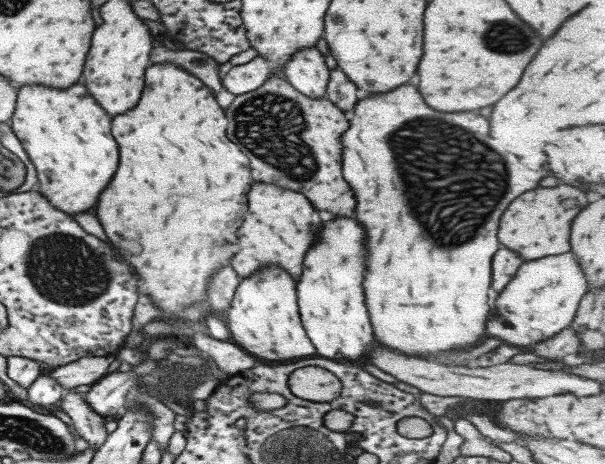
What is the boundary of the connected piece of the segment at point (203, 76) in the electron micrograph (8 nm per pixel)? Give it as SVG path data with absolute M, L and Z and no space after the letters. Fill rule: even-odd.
M161 43L161 47L159 44L152 46L149 57L151 57L151 64L169 61L189 71L189 74L195 75L207 88L210 88L214 96L222 86L217 75L219 65L206 54L187 49L171 51L165 49Z

